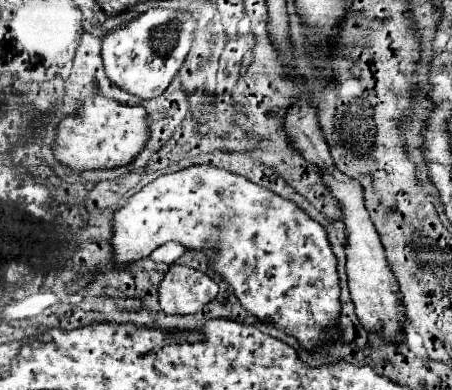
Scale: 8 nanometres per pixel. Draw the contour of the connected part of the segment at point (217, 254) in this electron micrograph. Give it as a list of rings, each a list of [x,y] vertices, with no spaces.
[[[195,165],[163,175],[135,193],[129,203],[115,213],[113,221],[113,259],[117,263],[131,263],[149,257],[159,245],[175,241],[187,251],[207,253],[207,265],[235,289],[241,305],[261,321],[269,321],[287,335],[295,335],[301,347],[315,349],[321,339],[329,339],[329,333],[337,325],[337,313],[341,309],[339,277],[337,261],[329,247],[325,229],[295,203],[247,181],[241,175],[211,165]]]

